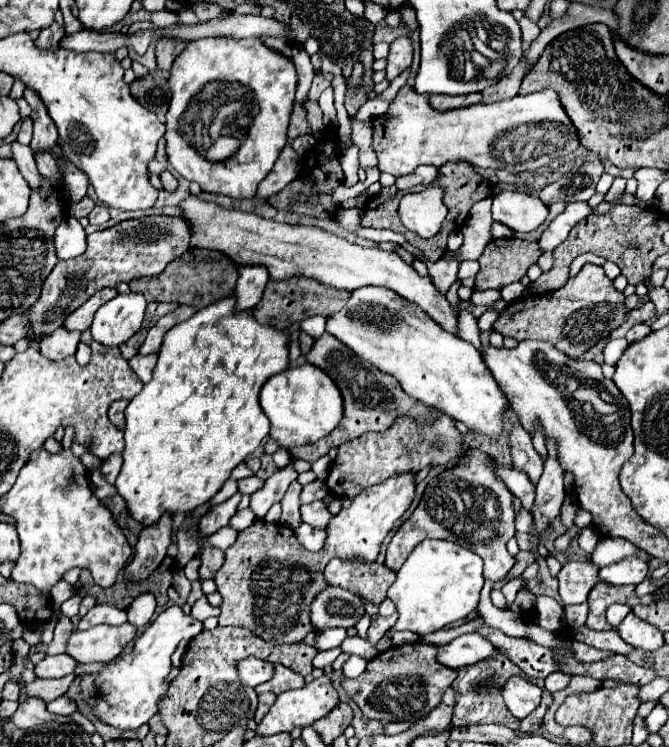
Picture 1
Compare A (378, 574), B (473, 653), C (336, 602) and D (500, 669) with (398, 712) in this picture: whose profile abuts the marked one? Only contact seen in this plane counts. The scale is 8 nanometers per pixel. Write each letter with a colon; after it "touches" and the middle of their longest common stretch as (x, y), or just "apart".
A: apart
B: touches (441, 663)
C: apart
D: touches (454, 678)

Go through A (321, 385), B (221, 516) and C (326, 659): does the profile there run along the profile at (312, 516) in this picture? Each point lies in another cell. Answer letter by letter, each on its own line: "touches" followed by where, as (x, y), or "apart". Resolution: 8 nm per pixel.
A: apart
B: apart
C: apart

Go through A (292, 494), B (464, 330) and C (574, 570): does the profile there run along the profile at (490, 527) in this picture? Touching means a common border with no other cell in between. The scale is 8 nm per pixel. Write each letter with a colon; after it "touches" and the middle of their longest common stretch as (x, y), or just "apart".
A: apart
B: apart
C: apart

